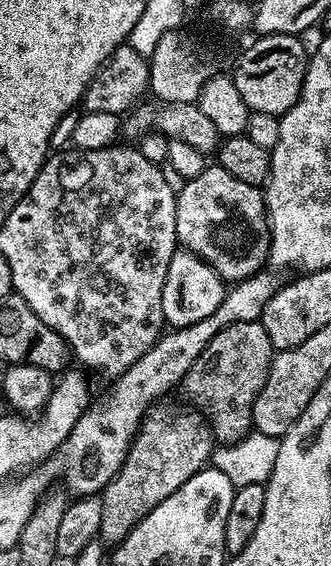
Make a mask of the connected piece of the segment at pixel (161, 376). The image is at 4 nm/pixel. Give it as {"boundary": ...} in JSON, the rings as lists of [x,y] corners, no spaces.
{"boundary":[[[262,270],[253,276],[236,281],[225,293],[223,302],[208,318],[191,326],[170,329],[162,333],[155,346],[137,359],[126,372],[112,381],[113,389],[105,396],[105,401],[96,408],[90,407],[75,422],[75,430],[71,430],[61,447],[53,453],[51,465],[57,472],[65,468],[65,480],[69,483],[68,491],[82,496],[97,496],[104,492],[111,478],[121,469],[127,450],[136,437],[144,421],[147,411],[159,399],[162,399],[171,388],[180,385],[191,366],[197,361],[199,354],[211,340],[227,325],[237,321],[253,321],[261,317],[262,310],[274,296],[279,287],[268,273]]]}

